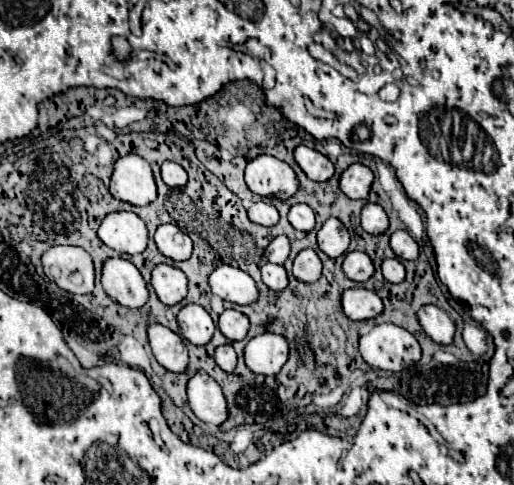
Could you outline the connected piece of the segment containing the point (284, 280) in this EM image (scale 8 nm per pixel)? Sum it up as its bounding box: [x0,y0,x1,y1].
[262,263,288,291]

